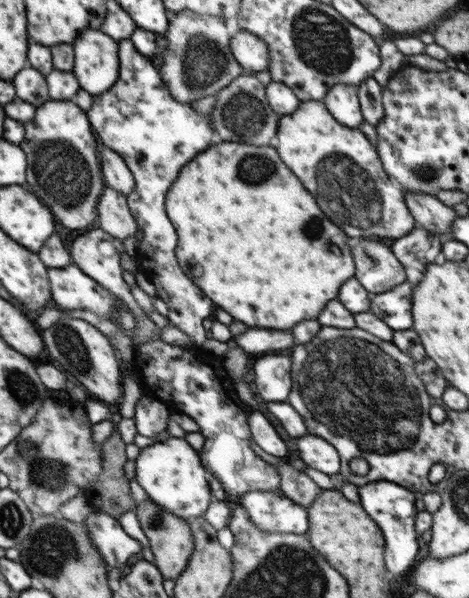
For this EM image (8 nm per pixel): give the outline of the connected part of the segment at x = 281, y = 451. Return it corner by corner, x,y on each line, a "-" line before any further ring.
258,410
252,411
248,416
248,424
252,440
263,455
272,460
285,458
287,446
267,417

